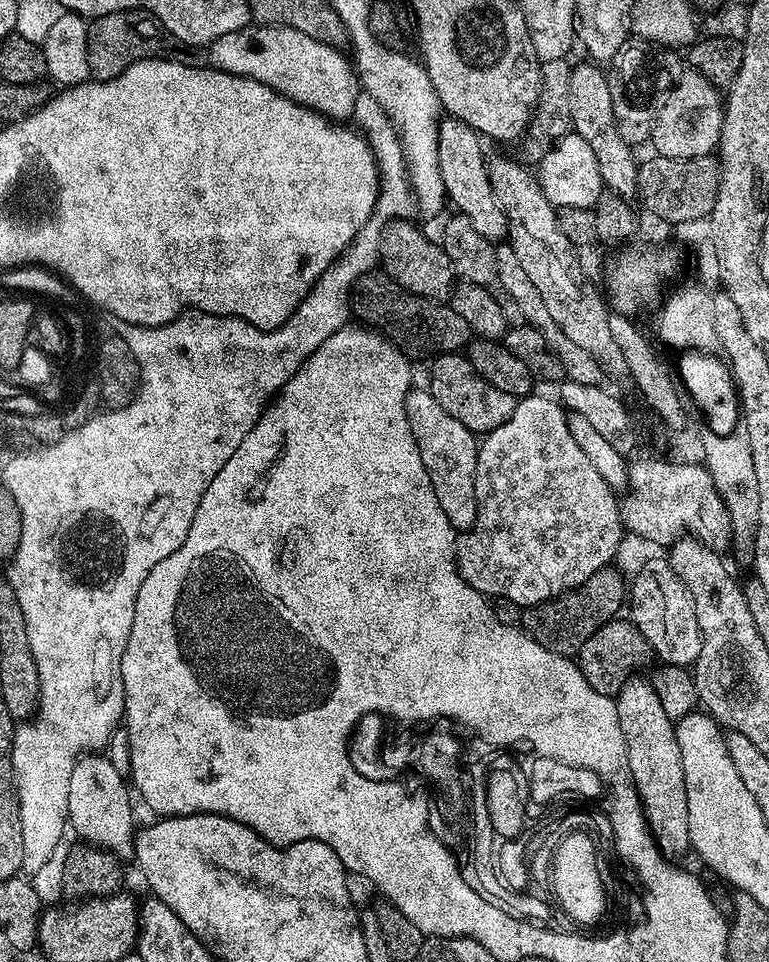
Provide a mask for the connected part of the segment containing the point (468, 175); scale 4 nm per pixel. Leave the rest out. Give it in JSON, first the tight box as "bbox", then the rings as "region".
{"bbox":[438,118,508,242],"region":[[[455,118],[441,119],[438,130],[438,162],[442,166],[442,182],[449,201],[456,203],[455,211],[474,222],[474,230],[486,239],[500,242],[507,237],[508,219],[500,204],[494,198],[494,190],[488,177],[486,151],[482,145],[480,133],[469,124]]]}

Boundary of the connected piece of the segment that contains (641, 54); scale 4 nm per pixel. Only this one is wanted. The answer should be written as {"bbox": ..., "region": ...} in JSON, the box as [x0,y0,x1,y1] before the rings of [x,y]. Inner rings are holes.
{"bbox":[606,39,677,146],"region":[[[633,39],[621,46],[618,54],[614,54],[610,61],[606,75],[610,86],[610,98],[614,102],[614,118],[618,134],[622,134],[622,138],[628,144],[639,146],[643,140],[645,143],[651,137],[656,121],[656,109],[662,100],[660,88],[667,89],[670,84],[668,76],[677,75],[676,56],[677,53],[673,49]]]}

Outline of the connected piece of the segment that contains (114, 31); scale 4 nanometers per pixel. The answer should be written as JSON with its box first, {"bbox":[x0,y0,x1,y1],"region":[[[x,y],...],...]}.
{"bbox":[88,10,201,80],"region":[[[143,10],[111,12],[95,17],[88,25],[88,61],[90,73],[98,80],[112,80],[139,60],[176,60],[186,66],[201,67],[201,49],[183,44],[174,34],[164,29],[156,17]]]}

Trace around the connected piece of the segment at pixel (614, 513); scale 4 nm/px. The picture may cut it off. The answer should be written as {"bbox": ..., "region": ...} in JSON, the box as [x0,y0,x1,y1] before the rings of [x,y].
{"bbox":[456,394,626,606],"region":[[[533,394],[517,399],[514,414],[502,422],[502,426],[495,428],[493,432],[487,433],[479,441],[476,450],[476,473],[474,474],[474,494],[478,502],[478,514],[472,527],[461,531],[456,537],[456,564],[460,567],[462,578],[470,582],[470,586],[479,588],[481,592],[492,598],[503,598],[513,600],[521,606],[541,604],[551,600],[554,596],[561,596],[571,588],[579,588],[590,574],[609,567],[613,563],[616,551],[620,548],[620,539],[626,536],[624,523],[620,521],[620,504],[617,493],[594,470],[590,458],[586,458],[585,452],[579,448],[578,442],[574,442],[574,434],[570,434],[568,425],[568,412],[555,399],[548,396]]]}

